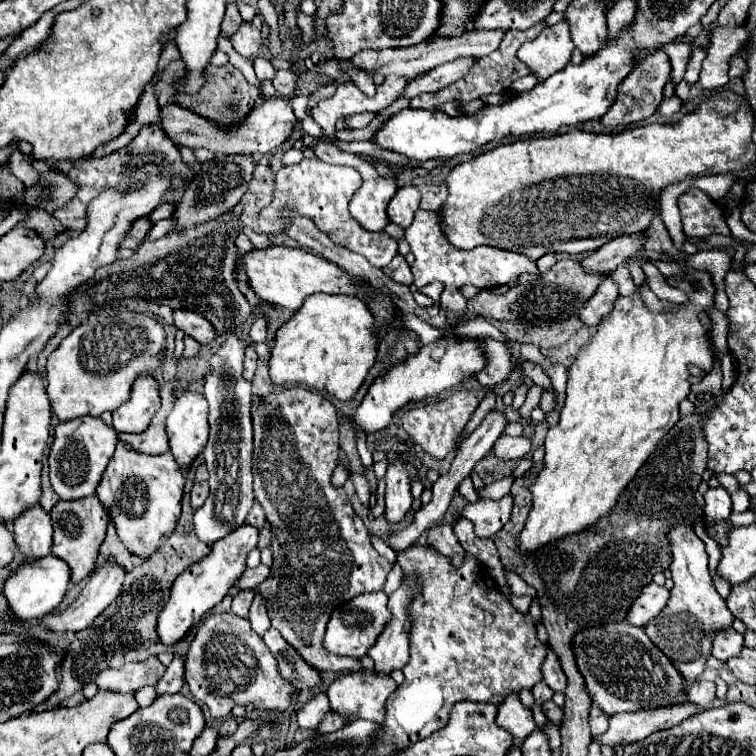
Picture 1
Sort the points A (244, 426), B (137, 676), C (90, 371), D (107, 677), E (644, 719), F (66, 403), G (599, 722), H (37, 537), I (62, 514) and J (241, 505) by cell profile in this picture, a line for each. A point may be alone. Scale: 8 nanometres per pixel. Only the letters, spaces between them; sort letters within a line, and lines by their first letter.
A J
B D
C F
E
G
H
I

